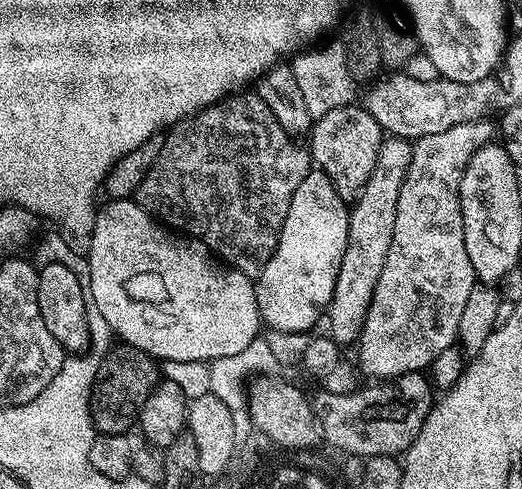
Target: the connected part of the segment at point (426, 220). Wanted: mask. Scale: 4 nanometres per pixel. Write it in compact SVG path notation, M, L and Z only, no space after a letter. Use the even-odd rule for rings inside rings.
M482 118L474 123L458 123L453 125L453 129L445 129L445 133L422 135L414 140L407 176L397 197L393 241L389 245L389 255L385 257L377 289L373 289L363 331L357 340L357 366L364 376L376 375L376 380L390 381L410 371L423 371L438 355L456 346L465 301L469 301L471 294L477 290L473 261L469 261L469 253L465 253L465 225L461 217L459 186L473 152L484 143L492 142L496 134L496 124L487 122L491 121Z

